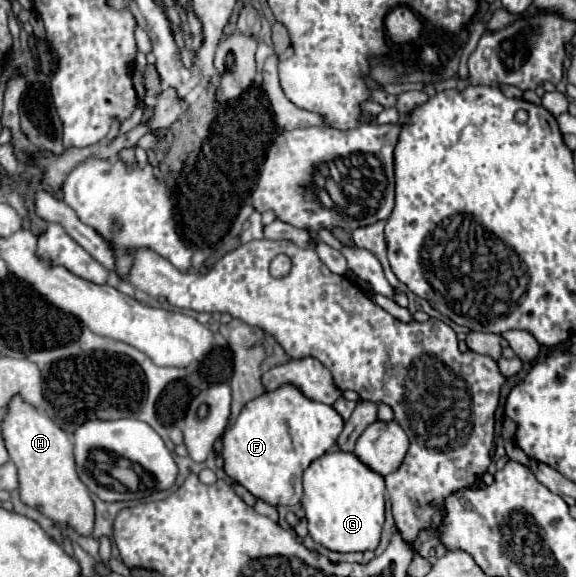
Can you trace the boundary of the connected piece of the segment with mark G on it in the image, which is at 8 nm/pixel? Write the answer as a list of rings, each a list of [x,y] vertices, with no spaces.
[[[327,452],[303,474],[303,510],[309,536],[333,552],[375,550],[385,522],[385,482],[349,452]]]

